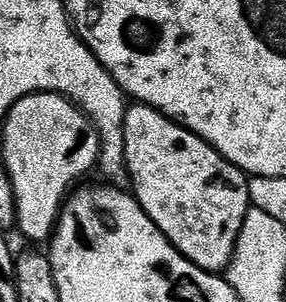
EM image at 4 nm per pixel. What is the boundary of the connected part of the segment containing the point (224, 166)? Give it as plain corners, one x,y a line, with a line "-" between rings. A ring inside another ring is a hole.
135,103
127,108
125,157
133,194
143,206
143,212
159,226
159,232
202,271
219,273
229,266
239,230
252,206
247,188
248,176
213,150
204,139
180,127
173,120
166,119
160,111
154,111
144,103

